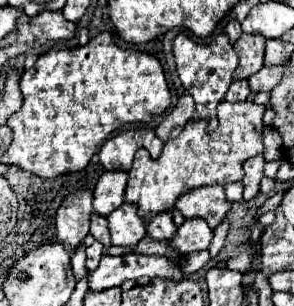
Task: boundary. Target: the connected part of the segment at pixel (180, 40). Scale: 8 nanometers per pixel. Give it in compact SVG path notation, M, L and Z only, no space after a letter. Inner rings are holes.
M180 33L174 41L174 57L176 57L176 69L178 77L186 89L196 101L196 117L208 121L208 131L214 131L218 127L216 119L216 107L224 99L230 83L232 83L232 73L238 67L238 57L236 51L232 49L228 37L222 33L216 37L216 41L210 43L198 43L188 33Z

